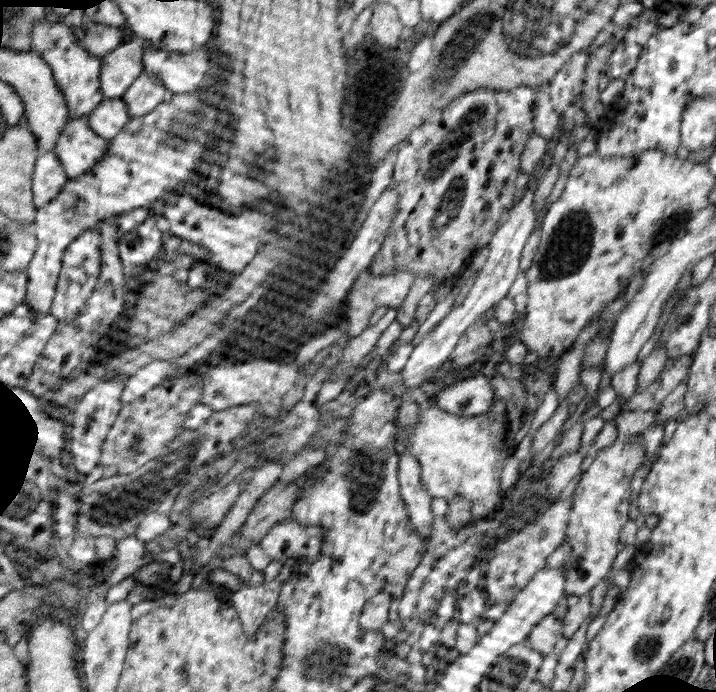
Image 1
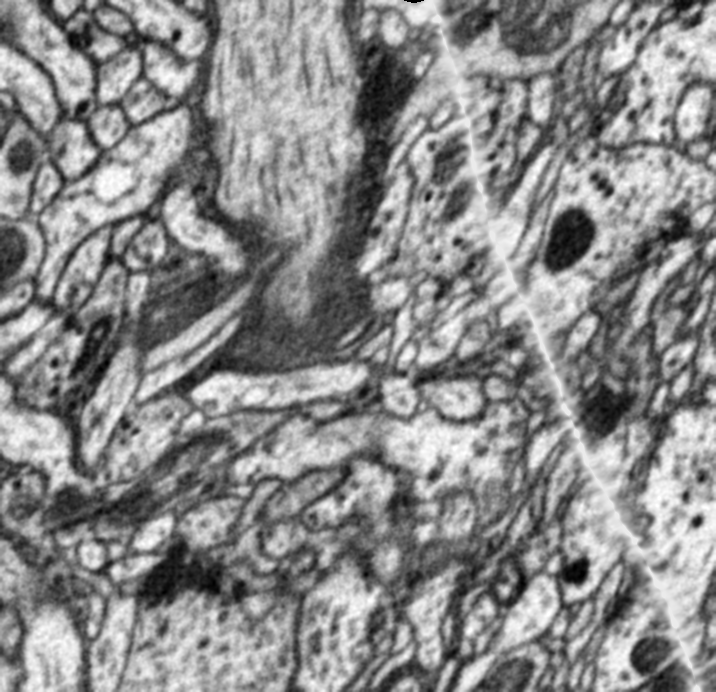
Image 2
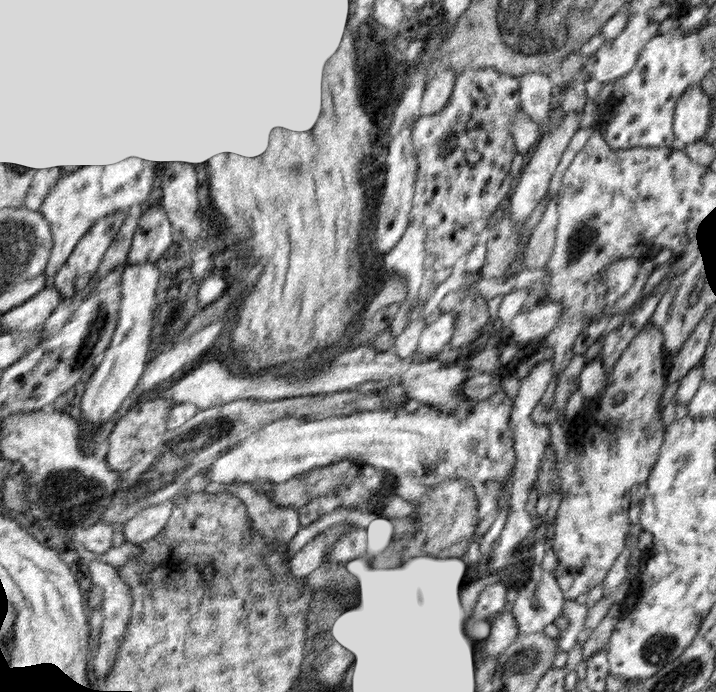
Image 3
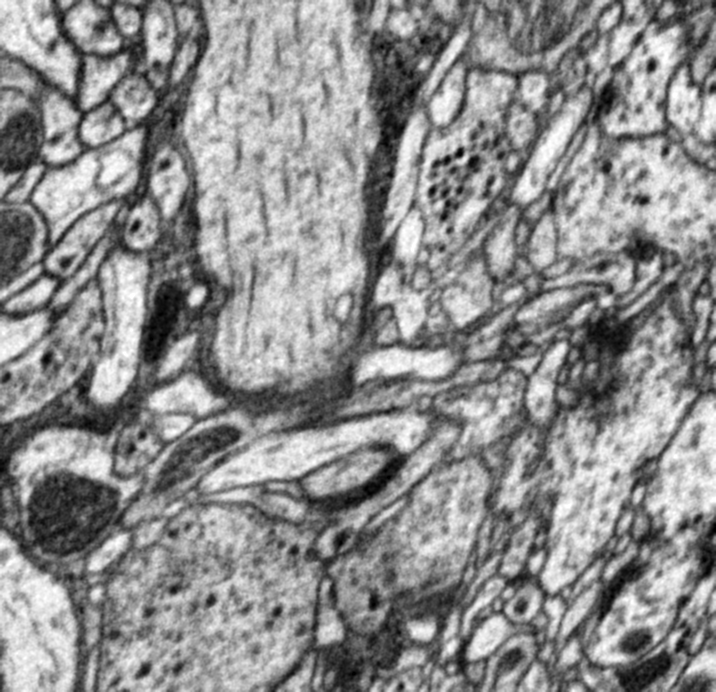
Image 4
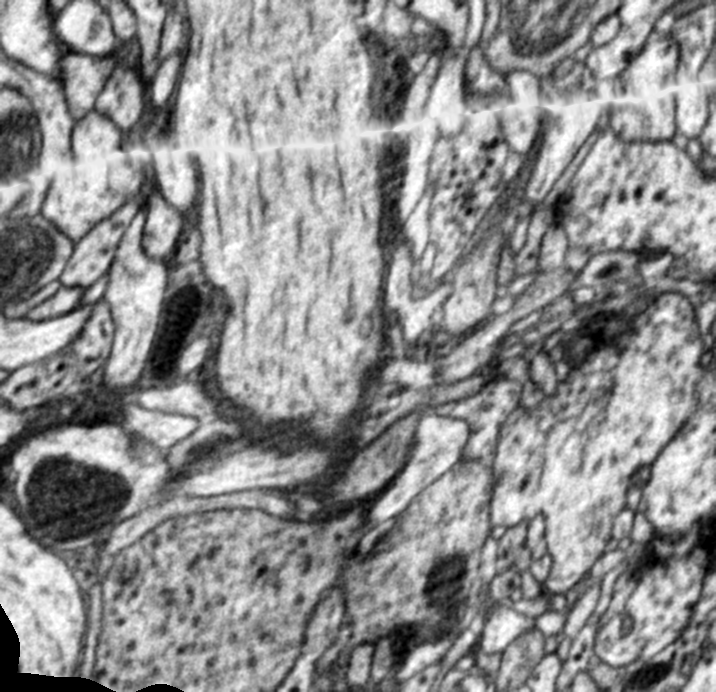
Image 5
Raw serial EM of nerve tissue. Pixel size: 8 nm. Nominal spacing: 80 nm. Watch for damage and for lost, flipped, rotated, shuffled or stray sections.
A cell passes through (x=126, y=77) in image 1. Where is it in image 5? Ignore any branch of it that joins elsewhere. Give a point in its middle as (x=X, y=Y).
(x=83, y=77)

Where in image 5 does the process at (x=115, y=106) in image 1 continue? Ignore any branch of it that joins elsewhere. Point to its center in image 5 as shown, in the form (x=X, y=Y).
(x=94, y=134)

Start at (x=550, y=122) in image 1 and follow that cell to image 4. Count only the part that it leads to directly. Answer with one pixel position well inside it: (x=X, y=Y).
(x=533, y=87)

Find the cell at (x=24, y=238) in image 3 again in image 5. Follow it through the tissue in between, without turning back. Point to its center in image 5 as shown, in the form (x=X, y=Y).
(x=14, y=260)

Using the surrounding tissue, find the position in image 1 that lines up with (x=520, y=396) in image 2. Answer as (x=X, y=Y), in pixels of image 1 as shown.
(x=518, y=390)

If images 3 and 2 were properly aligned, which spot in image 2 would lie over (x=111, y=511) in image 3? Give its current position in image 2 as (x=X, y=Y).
(x=113, y=524)

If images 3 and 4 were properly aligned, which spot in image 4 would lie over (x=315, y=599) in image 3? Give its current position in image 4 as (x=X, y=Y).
(x=322, y=587)

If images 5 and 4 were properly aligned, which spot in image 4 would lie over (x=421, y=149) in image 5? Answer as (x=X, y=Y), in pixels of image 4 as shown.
(x=418, y=148)

